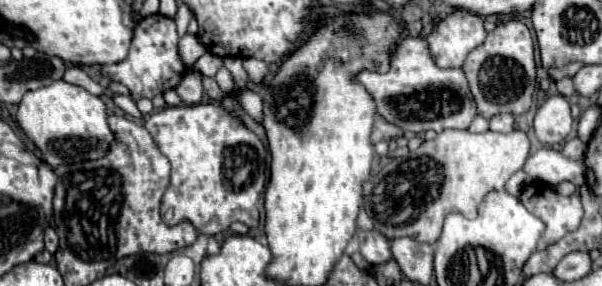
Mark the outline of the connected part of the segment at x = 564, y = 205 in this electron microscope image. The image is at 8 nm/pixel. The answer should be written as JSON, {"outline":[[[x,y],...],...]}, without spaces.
{"outline":[[[530,184],[520,194],[520,200],[546,224],[538,250],[562,240],[568,232],[576,230],[582,220],[582,204],[578,194],[560,196],[550,186]]]}

